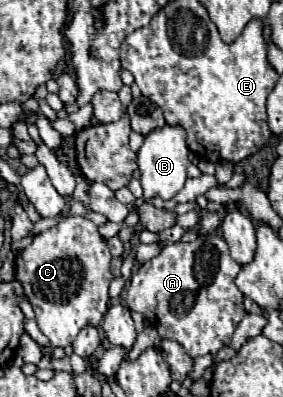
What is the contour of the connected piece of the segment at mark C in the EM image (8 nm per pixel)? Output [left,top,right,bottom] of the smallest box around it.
[16,216,114,346]

